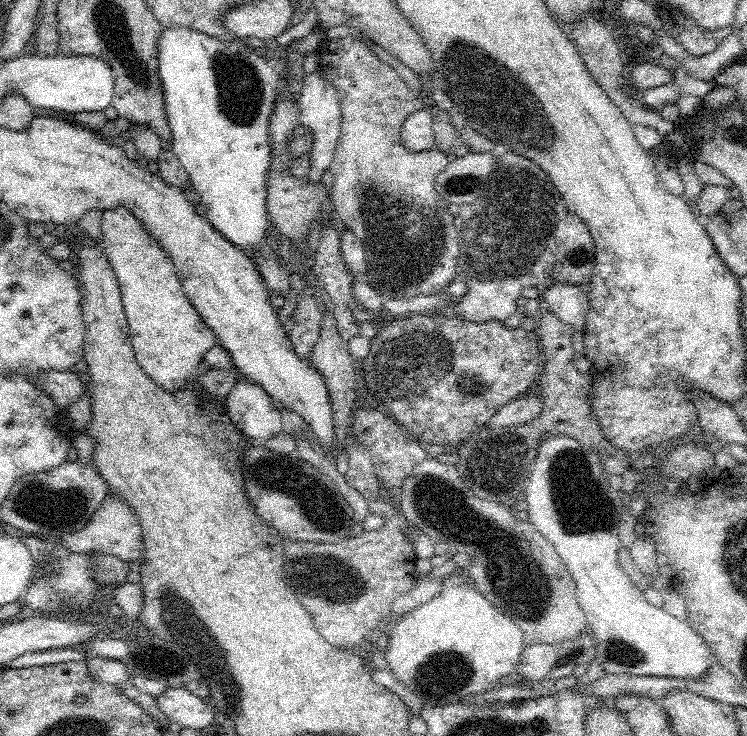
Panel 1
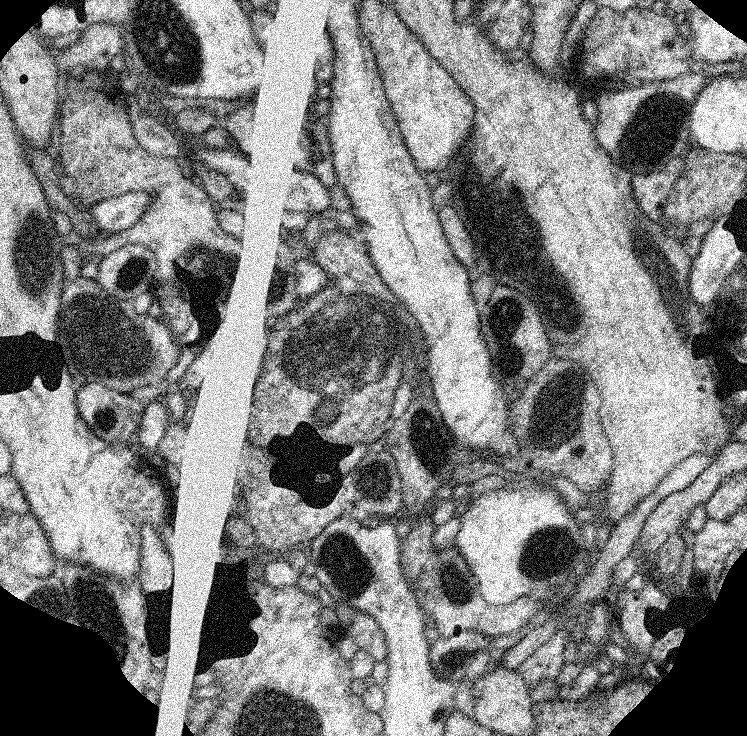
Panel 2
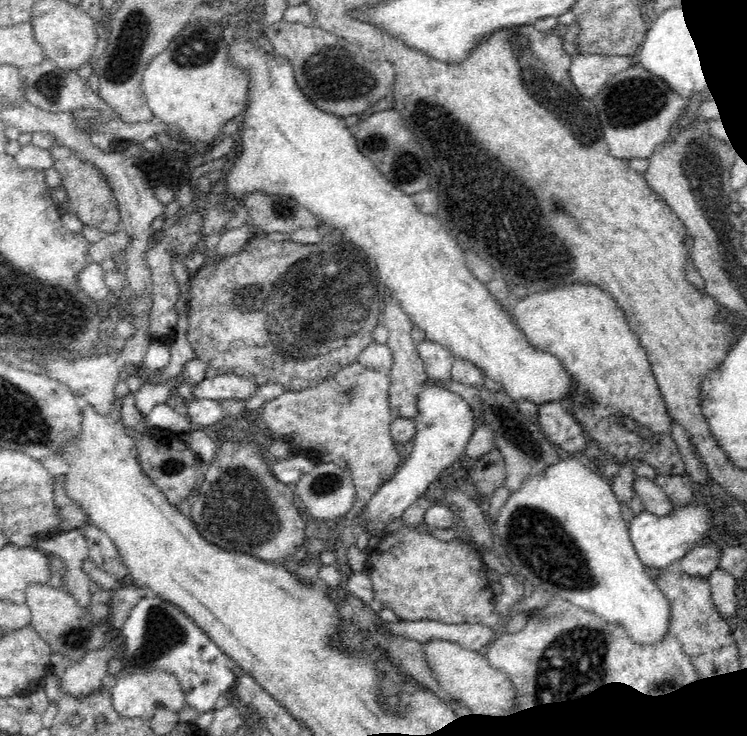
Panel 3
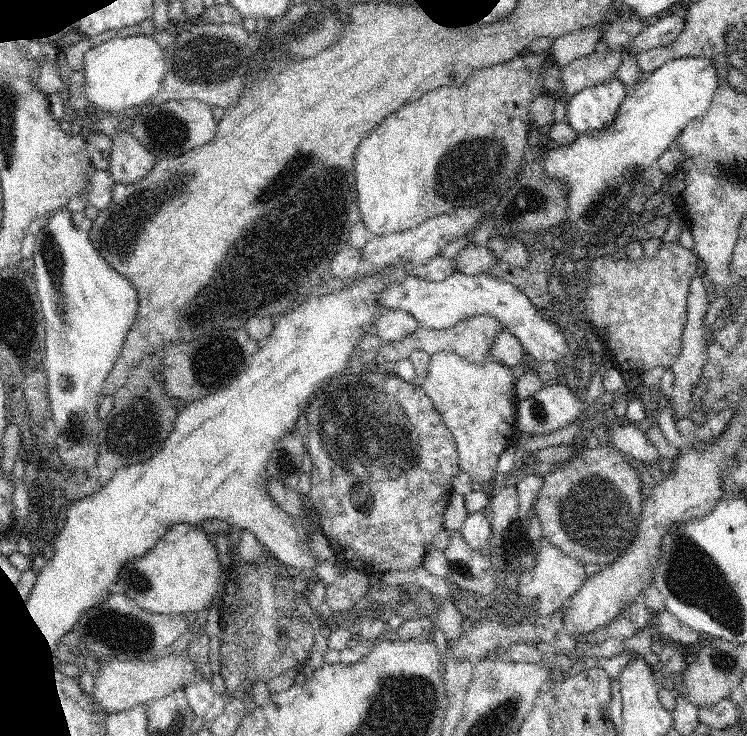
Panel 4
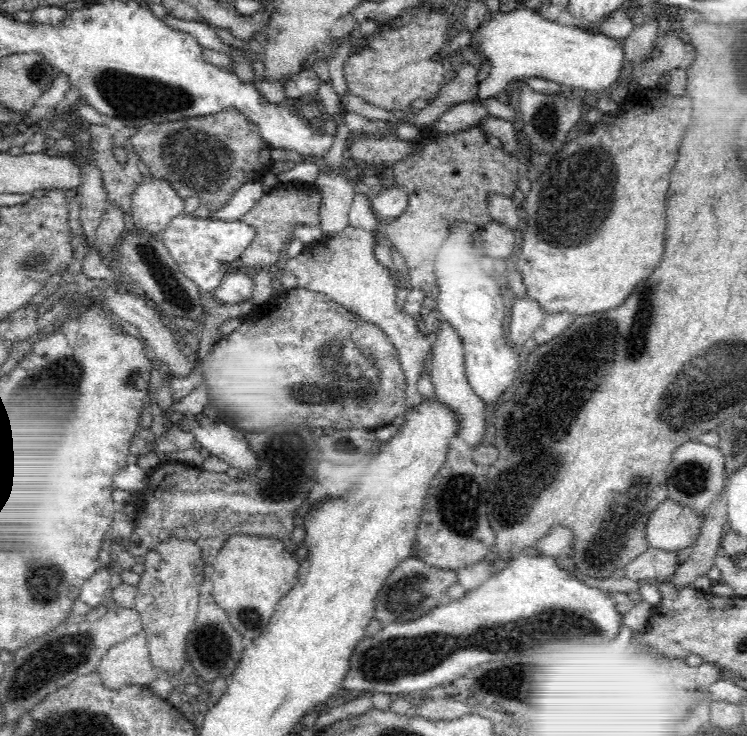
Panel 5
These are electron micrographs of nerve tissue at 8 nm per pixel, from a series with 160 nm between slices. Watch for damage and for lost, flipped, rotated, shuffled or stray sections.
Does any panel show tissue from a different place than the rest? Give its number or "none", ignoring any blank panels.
none

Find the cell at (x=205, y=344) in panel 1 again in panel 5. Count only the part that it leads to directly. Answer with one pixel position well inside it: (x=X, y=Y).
(x=595, y=215)

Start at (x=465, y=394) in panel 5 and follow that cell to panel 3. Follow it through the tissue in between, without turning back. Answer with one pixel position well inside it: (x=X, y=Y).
(x=437, y=360)

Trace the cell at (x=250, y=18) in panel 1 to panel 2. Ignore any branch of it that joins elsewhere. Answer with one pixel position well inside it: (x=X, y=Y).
(x=99, y=45)

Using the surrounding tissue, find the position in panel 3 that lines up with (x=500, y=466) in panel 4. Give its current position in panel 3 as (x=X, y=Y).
(x=284, y=434)

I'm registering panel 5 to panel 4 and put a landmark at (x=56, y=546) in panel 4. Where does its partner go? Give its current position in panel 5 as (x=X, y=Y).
(x=313, y=700)

